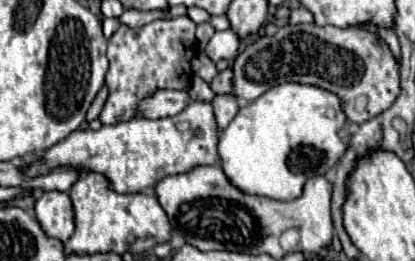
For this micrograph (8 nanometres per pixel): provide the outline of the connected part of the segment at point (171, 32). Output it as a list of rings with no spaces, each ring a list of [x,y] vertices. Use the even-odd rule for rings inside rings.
[[[179,16],[173,20],[155,20],[143,28],[129,28],[121,26],[111,38],[109,38],[109,48],[107,48],[107,58],[109,58],[109,70],[105,84],[109,88],[109,98],[105,102],[105,108],[99,116],[103,124],[119,124],[127,122],[133,116],[139,114],[139,102],[153,96],[161,88],[177,88],[185,90],[189,86],[189,76],[191,76],[191,60],[195,58],[195,22],[189,16]]]

